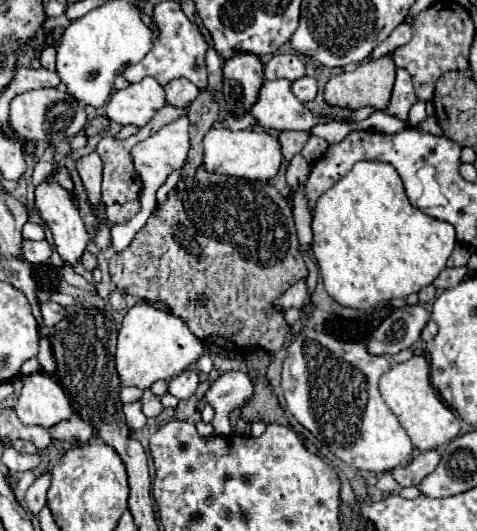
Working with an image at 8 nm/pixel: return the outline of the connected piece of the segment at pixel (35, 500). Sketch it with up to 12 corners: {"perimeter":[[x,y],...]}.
{"perimeter":[[41,475],[25,493],[25,503],[33,515],[43,509],[49,475]]}

